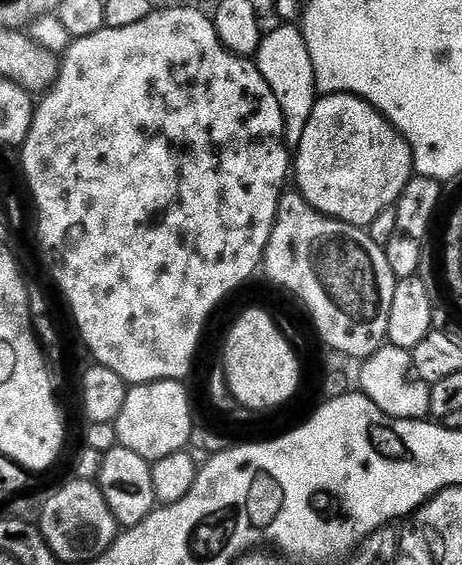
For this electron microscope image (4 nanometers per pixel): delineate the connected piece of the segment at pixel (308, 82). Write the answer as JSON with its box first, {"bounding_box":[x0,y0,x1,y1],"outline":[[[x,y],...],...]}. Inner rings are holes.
{"bounding_box":[256,23,320,147],"outline":[[[294,23],[279,24],[279,29],[274,29],[263,36],[258,45],[256,64],[260,75],[272,87],[272,95],[276,95],[276,103],[280,103],[280,111],[284,115],[284,127],[286,128],[286,143],[291,147],[297,147],[304,135],[304,127],[308,127],[308,118],[312,116],[312,107],[320,94],[314,86],[314,72],[312,71],[312,55],[308,55],[308,43],[304,39],[301,28]]]}

